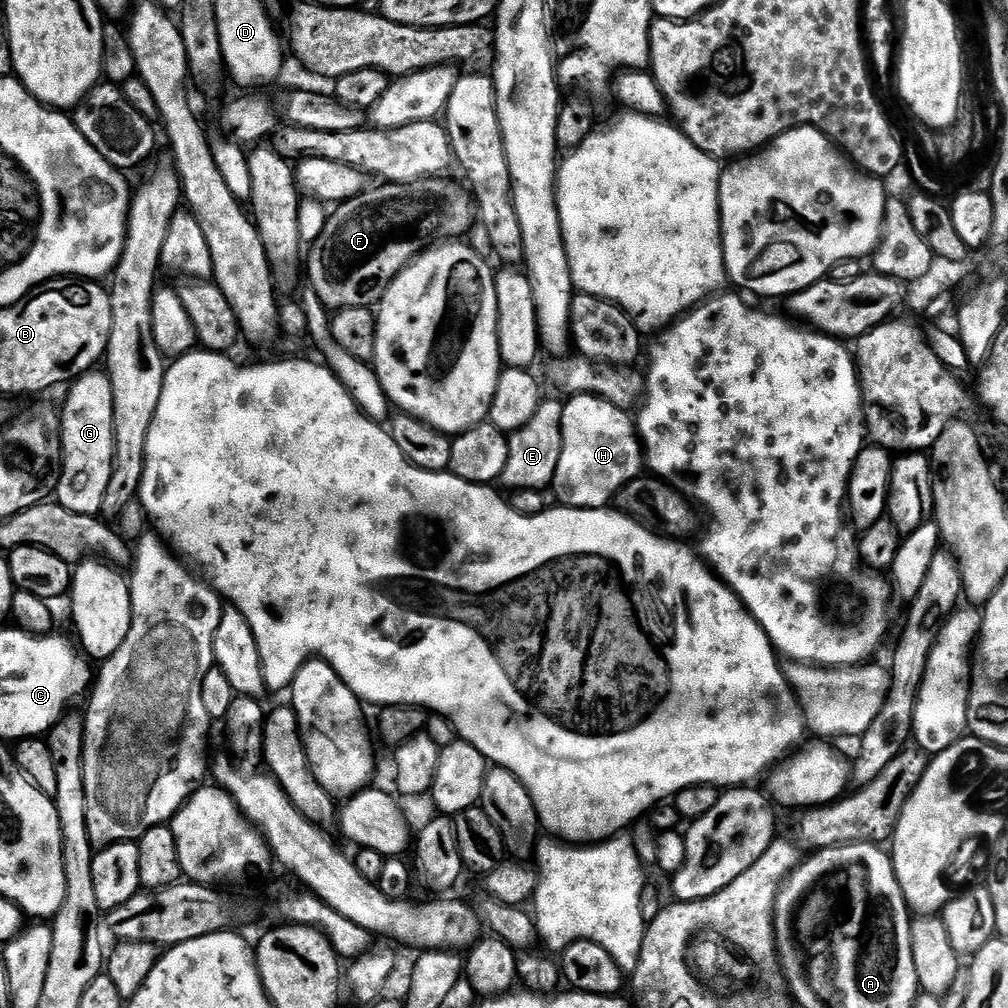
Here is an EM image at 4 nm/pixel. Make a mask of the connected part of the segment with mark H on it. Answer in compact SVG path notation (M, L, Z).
M576 394L571 397L572 401L567 401L564 404L564 413L562 414L562 458L558 458L558 470L554 474L550 488L551 491L556 491L556 496L561 505L565 508L603 508L607 509L608 504L617 499L623 488L632 480L635 480L637 476L641 475L642 469L645 467L646 461L644 458L644 453L642 451L642 445L640 443L640 438L638 435L637 425L634 423L625 409L614 406L609 400L604 399L603 396L599 394Z

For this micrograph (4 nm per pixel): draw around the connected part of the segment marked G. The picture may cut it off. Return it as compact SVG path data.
M100 370L84 373L68 390L68 409L62 412L63 471L54 496L66 510L74 510L74 514L95 516L101 511L115 470L115 394L110 376Z

